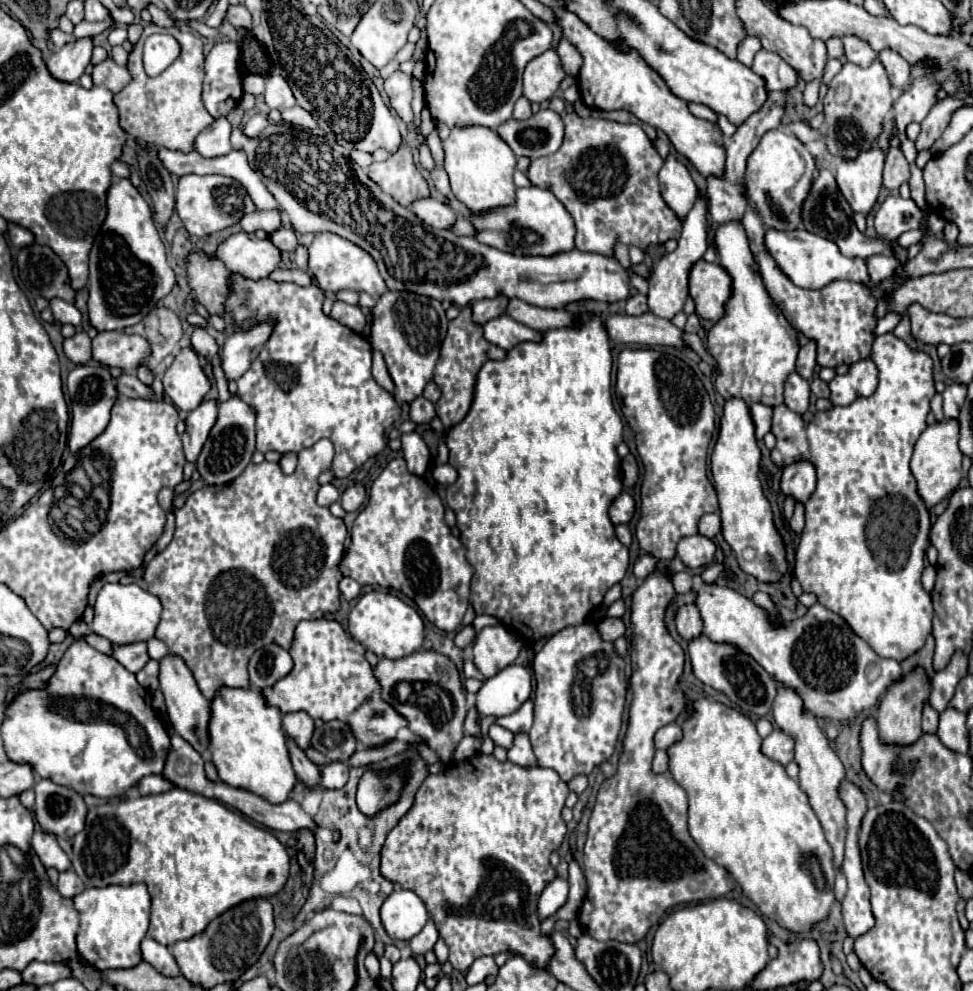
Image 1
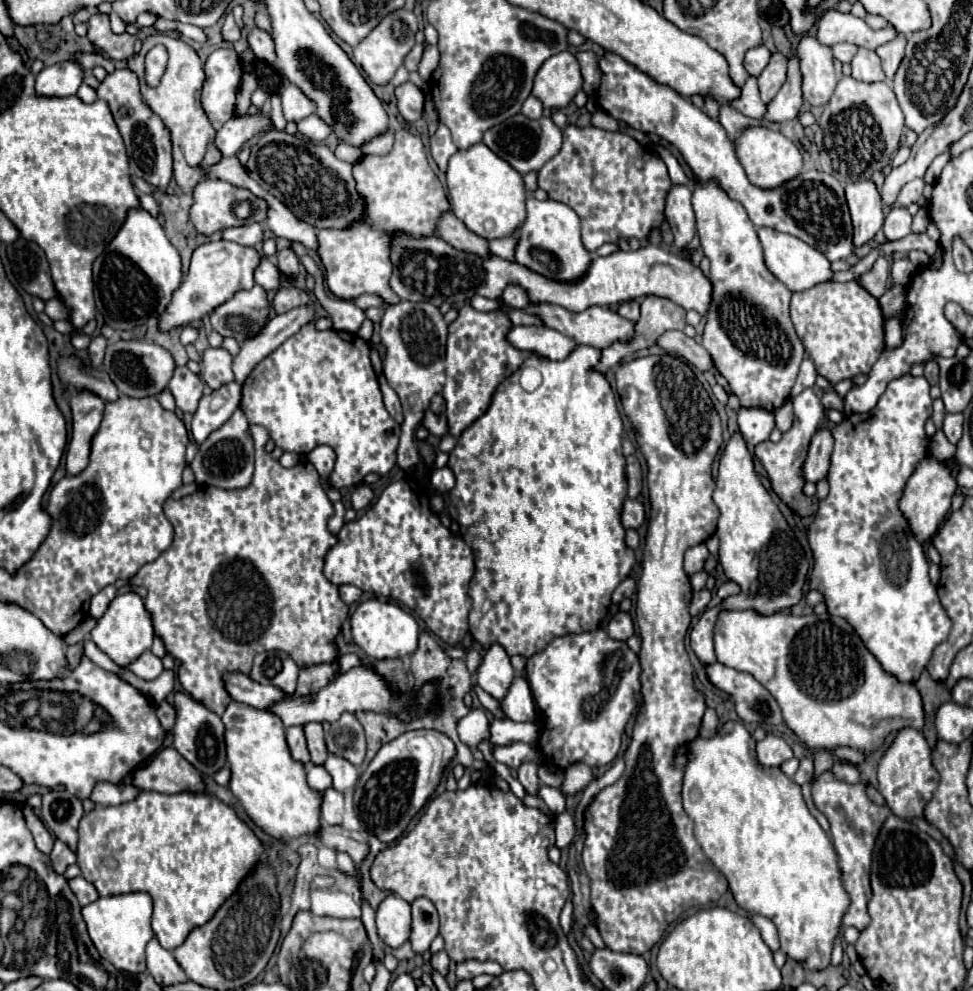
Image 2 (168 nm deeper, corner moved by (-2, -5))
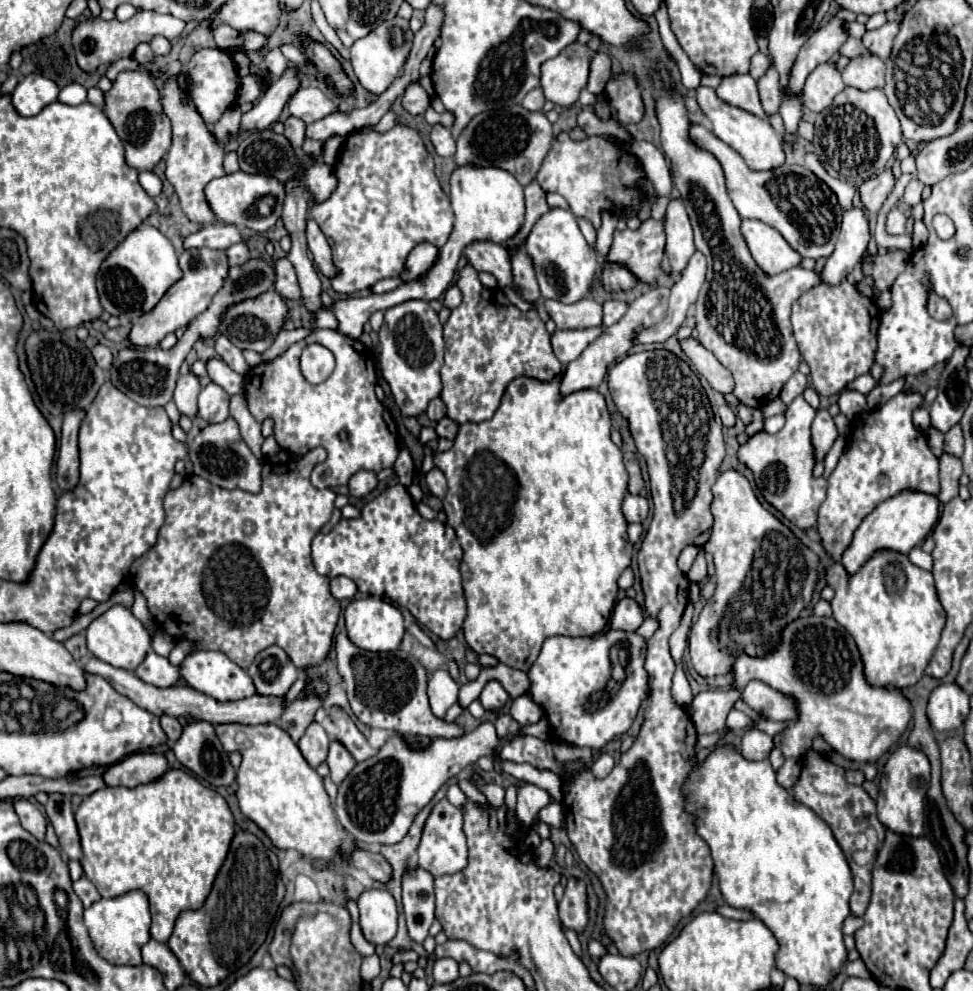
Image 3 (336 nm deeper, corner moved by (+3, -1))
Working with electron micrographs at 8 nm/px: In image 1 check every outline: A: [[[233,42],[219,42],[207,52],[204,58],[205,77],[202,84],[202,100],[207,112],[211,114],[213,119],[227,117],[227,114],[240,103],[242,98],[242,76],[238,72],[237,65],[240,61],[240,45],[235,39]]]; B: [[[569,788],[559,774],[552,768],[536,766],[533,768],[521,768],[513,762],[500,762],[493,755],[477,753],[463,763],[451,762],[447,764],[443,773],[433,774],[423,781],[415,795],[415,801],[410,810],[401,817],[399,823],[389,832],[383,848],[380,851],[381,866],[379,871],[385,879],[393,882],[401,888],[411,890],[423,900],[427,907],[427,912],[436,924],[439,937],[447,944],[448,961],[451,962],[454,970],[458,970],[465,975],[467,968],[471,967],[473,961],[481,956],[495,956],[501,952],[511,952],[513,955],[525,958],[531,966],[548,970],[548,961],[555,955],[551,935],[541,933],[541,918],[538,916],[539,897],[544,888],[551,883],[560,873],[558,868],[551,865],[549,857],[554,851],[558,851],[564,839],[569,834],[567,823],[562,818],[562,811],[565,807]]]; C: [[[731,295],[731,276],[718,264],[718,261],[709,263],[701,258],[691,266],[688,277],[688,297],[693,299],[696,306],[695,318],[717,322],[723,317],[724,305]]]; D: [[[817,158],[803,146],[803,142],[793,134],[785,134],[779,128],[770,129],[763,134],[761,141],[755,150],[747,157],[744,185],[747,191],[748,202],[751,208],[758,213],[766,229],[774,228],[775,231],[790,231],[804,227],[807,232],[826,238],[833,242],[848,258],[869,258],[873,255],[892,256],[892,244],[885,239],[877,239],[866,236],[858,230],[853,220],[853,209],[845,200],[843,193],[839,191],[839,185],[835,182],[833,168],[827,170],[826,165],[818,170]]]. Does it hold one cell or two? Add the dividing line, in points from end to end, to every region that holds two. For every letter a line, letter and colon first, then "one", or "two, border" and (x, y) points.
A: one
B: one
C: one
D: two, border (818, 170), (813, 175), (806, 198), (801, 205), (802, 226)

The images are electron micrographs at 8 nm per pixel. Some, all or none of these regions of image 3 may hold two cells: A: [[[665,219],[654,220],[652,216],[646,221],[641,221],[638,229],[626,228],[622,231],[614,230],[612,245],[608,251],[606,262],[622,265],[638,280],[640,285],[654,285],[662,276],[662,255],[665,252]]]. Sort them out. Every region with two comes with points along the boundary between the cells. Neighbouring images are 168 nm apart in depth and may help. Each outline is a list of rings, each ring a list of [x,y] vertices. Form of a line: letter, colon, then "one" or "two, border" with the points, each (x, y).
A: one

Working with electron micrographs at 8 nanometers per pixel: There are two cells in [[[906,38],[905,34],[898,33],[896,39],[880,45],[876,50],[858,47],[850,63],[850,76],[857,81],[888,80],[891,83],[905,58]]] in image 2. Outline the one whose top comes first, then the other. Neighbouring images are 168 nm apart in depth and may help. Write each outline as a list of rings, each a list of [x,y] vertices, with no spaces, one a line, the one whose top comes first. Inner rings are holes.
[[[898,33],[896,39],[880,45],[878,49],[876,49],[886,80],[890,83],[905,58],[906,38],[905,34]]]
[[[858,47],[857,54],[853,56],[850,64],[852,70],[850,76],[853,76],[857,81],[877,82],[886,80],[876,50]]]

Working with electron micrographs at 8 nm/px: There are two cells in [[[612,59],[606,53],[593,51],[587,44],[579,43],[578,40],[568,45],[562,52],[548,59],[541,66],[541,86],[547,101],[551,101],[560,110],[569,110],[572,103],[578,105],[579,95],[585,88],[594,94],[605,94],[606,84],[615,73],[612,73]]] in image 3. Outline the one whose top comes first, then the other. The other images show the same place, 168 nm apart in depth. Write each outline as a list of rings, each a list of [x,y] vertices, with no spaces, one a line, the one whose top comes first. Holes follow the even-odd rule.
[[[578,40],[568,45],[562,52],[548,59],[541,66],[541,86],[547,101],[551,101],[560,110],[569,110],[572,103],[578,105],[579,95],[587,87],[589,78],[589,67],[594,60],[596,51],[593,51],[587,44],[579,43]]]
[[[598,52],[594,56],[594,60],[589,67],[589,78],[586,87],[590,93],[605,94],[606,84],[615,75],[615,73],[612,73],[612,63],[615,65],[614,59],[606,53]]]

